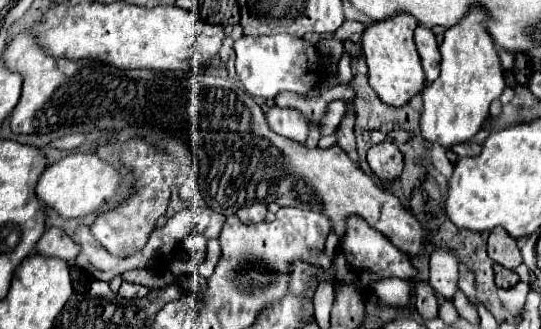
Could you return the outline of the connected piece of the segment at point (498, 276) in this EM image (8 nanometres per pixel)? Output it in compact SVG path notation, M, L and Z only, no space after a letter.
M495 265L495 283L501 289L509 289L509 287L519 283L519 277L517 277L515 271L509 271L509 269L501 267L501 265Z

